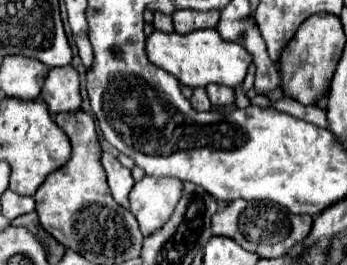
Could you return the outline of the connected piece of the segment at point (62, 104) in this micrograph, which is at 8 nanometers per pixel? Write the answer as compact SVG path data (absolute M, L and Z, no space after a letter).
M72 65L50 69L50 75L42 87L40 99L48 105L50 115L80 109L82 99L80 99L78 71Z

